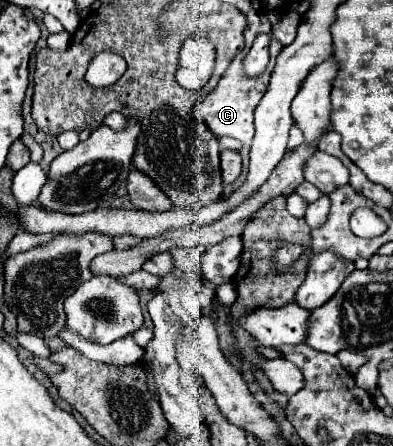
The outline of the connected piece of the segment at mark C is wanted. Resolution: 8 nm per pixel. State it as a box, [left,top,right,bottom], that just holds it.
[195,42,281,148]

